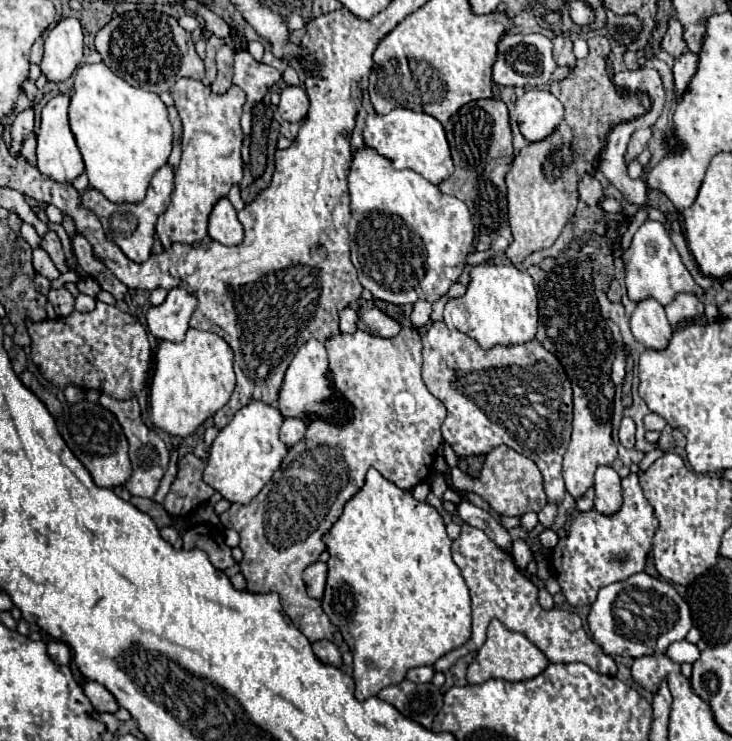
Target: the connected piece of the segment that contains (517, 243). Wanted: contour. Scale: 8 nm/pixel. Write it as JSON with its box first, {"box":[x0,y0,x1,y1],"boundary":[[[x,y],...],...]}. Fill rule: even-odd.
{"box":[505,35,651,265],"boundary":[[[601,35],[589,39],[589,55],[577,63],[569,77],[559,83],[551,83],[549,91],[565,107],[563,119],[551,135],[523,147],[513,159],[513,167],[505,177],[509,223],[515,239],[505,255],[513,265],[521,263],[533,251],[551,247],[555,243],[565,223],[577,209],[577,185],[585,173],[593,171],[593,163],[605,145],[607,133],[613,129],[613,125],[643,115],[651,105],[645,93],[623,95],[619,89],[615,89],[605,69],[605,55],[609,55],[609,39]]]}

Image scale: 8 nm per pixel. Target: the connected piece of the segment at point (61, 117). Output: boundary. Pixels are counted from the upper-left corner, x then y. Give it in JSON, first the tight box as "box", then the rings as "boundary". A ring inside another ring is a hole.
{"box":[37,93,83,181],"boundary":[[[59,93],[41,111],[41,127],[37,133],[37,167],[43,175],[57,179],[57,181],[73,181],[77,175],[83,173],[83,159],[79,153],[79,147],[75,143],[75,137],[69,129],[67,119],[67,107],[69,107],[69,93]]]}

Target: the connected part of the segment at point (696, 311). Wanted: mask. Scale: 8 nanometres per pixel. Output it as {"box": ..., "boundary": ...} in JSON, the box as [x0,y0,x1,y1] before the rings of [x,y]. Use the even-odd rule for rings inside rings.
{"box":[665,293,703,327],"boundary":[[[681,293],[675,297],[673,303],[669,303],[665,307],[665,313],[667,313],[667,319],[673,327],[685,323],[685,321],[693,321],[697,317],[703,317],[703,303],[695,297],[695,295],[689,295],[689,293]]]}

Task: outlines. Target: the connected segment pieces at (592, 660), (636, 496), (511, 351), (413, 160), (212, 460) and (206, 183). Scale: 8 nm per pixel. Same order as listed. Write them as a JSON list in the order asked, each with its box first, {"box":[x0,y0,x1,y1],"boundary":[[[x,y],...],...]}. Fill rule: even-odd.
[{"box":[435,525,615,675],"boundary":[[[471,525],[461,527],[461,537],[453,541],[453,561],[461,569],[461,575],[469,587],[473,607],[473,633],[465,645],[439,657],[435,661],[435,671],[447,671],[459,657],[471,651],[479,651],[479,647],[485,643],[485,631],[489,621],[499,619],[507,629],[523,633],[537,649],[543,651],[543,655],[547,655],[549,663],[581,661],[593,667],[593,671],[601,671],[603,675],[615,675],[615,661],[605,655],[591,637],[587,637],[579,615],[565,609],[545,611],[537,603],[537,587],[515,567],[511,555],[501,551],[481,529],[475,529]]]},{"box":[551,473,657,607],"boundary":[[[635,473],[623,479],[623,505],[619,513],[609,517],[597,513],[595,509],[577,513],[573,517],[569,535],[561,539],[551,553],[555,577],[567,603],[573,607],[591,605],[603,585],[627,579],[629,575],[643,571],[655,529],[657,519],[653,515],[653,507],[649,507],[647,499],[643,497]]]},{"box":[423,321,573,505],"boundary":[[[435,321],[423,337],[423,381],[427,389],[447,407],[447,419],[441,425],[441,433],[444,442],[451,445],[457,457],[487,455],[491,449],[503,443],[537,463],[545,475],[545,493],[549,503],[559,505],[563,501],[567,491],[561,477],[561,461],[571,435],[573,391],[559,359],[537,339],[513,347],[497,345],[485,351],[469,335],[449,329],[443,321]]]},{"box":[363,109,453,185],"boundary":[[[393,109],[389,115],[371,115],[365,121],[363,137],[367,147],[391,159],[395,167],[413,169],[433,185],[439,185],[453,173],[453,159],[443,125],[431,115],[415,113],[409,109]]]},{"box":[203,401,287,503],"boundary":[[[251,401],[239,409],[233,421],[225,425],[211,443],[203,481],[219,491],[229,503],[251,503],[287,455],[287,447],[279,441],[281,423],[283,415],[277,411],[277,407],[261,401]]]},{"box":[157,79,245,249],"boundary":[[[179,79],[169,93],[175,99],[183,123],[181,163],[175,175],[175,197],[157,221],[157,235],[167,249],[173,243],[197,243],[207,237],[207,219],[213,205],[225,197],[231,185],[241,181],[241,113],[245,93],[233,85],[225,95],[215,95],[207,85],[195,79]]]}]

